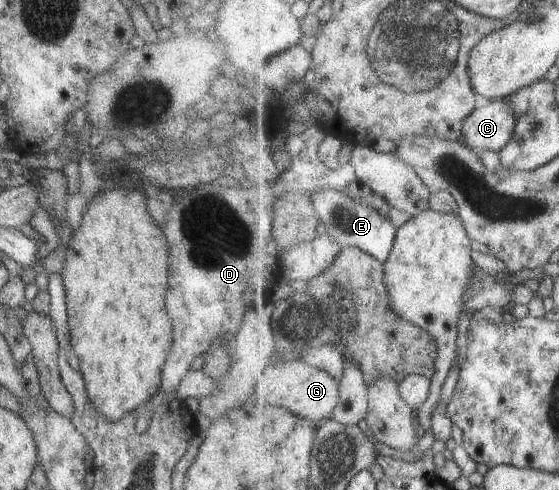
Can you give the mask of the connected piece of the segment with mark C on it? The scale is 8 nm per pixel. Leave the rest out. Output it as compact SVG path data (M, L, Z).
M490 99L466 118L462 141L472 149L500 152L513 138L517 122L518 116L510 101Z

